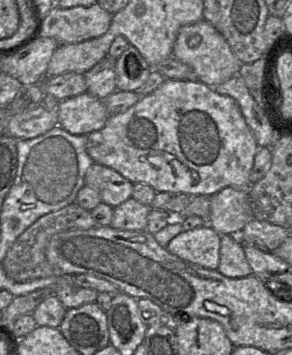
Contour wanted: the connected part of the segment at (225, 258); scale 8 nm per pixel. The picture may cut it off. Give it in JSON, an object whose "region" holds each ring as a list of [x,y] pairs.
{"region":[[[223,235],[217,270],[229,278],[244,278],[252,274],[239,236]]]}

